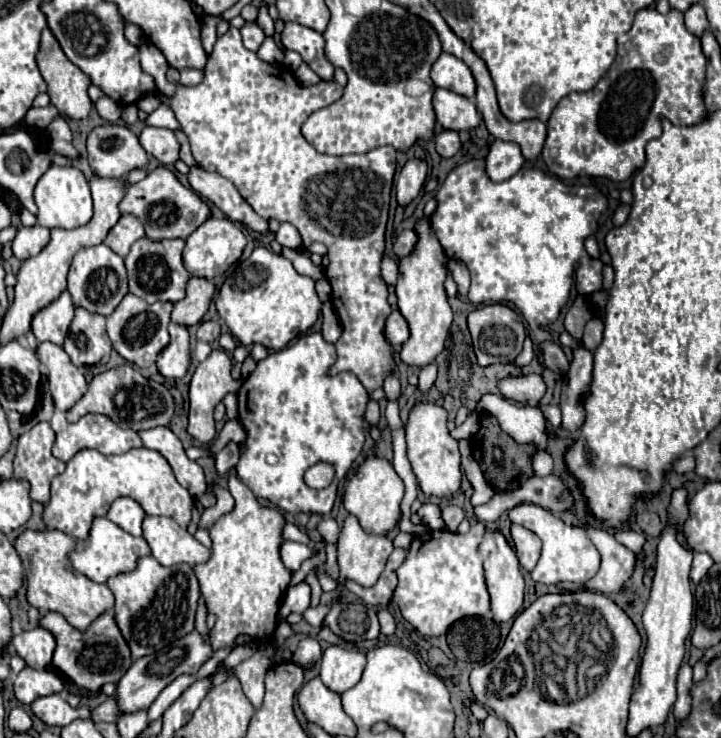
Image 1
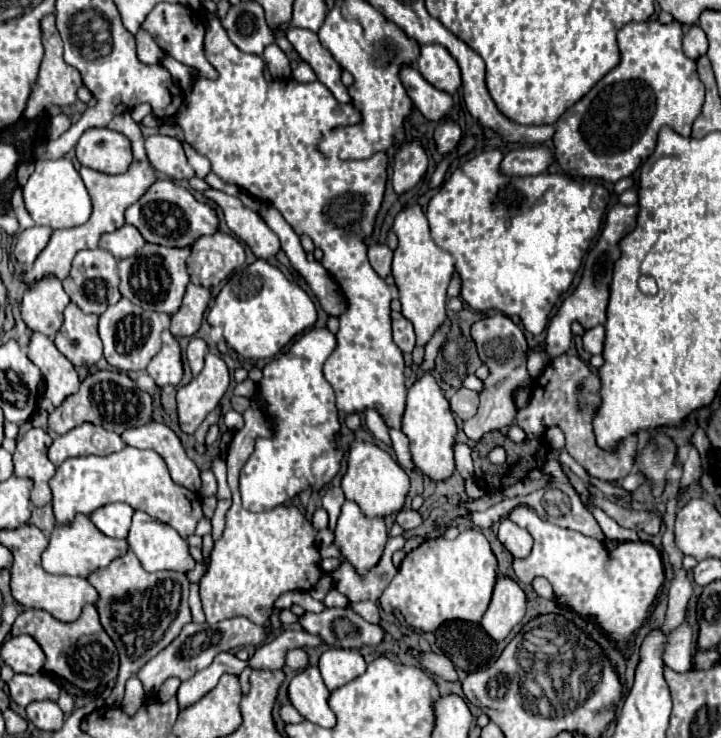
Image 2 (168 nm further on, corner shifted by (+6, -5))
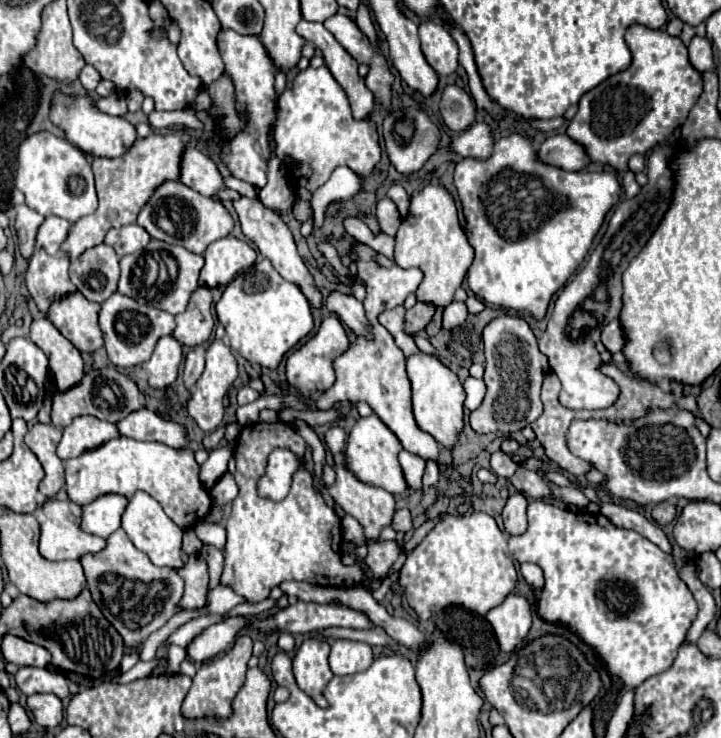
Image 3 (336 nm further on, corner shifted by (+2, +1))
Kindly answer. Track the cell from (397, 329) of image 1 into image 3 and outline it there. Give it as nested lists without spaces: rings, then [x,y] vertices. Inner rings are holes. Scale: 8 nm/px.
[[[417,302],[411,310],[407,310],[407,316],[405,316],[405,330],[407,334],[413,334],[413,332],[421,332],[435,316],[435,306],[429,304],[429,302]]]

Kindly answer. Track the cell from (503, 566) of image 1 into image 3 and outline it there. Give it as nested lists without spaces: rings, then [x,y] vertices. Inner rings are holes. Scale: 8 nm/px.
[[[509,594],[505,602],[487,612],[503,652],[515,652],[531,630],[531,608],[523,596]]]

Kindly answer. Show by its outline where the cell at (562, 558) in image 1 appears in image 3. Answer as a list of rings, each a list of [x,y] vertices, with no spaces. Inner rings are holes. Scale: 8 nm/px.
[[[529,500],[529,512],[527,512],[527,516],[529,516],[529,528],[527,528],[523,534],[519,534],[519,536],[509,538],[509,554],[511,554],[511,558],[517,560],[519,564],[523,564],[523,562],[533,562],[533,564],[537,564],[537,566],[543,570],[545,586],[543,586],[541,596],[539,596],[539,600],[537,600],[537,614],[539,614],[545,622],[563,624],[563,626],[567,626],[571,632],[575,632],[585,644],[589,644],[589,646],[595,650],[595,654],[597,654],[597,656],[603,660],[603,664],[607,666],[609,674],[621,678],[621,682],[623,682],[629,690],[637,688],[637,686],[643,684],[647,678],[657,676],[657,674],[669,670],[671,664],[673,664],[673,660],[675,660],[675,656],[677,656],[677,650],[679,650],[679,646],[683,644],[683,640],[685,640],[685,636],[687,636],[687,632],[689,632],[689,628],[691,628],[691,624],[693,624],[693,620],[697,618],[697,610],[699,610],[699,608],[697,608],[697,602],[695,602],[695,598],[693,598],[693,594],[691,594],[691,590],[687,588],[687,584],[685,584],[685,582],[679,578],[679,574],[677,574],[677,566],[675,566],[673,556],[671,556],[671,554],[665,554],[657,544],[653,544],[651,540],[647,540],[647,538],[641,536],[639,532],[635,532],[635,530],[625,530],[625,528],[619,528],[619,526],[611,524],[603,514],[573,512],[573,510],[565,508],[565,506],[561,508],[561,506],[555,504],[555,502]]]

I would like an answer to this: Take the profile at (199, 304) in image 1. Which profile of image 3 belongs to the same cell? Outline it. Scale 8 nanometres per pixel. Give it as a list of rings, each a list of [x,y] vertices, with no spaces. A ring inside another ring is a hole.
[[[201,286],[193,292],[187,310],[181,316],[175,316],[175,340],[185,346],[197,346],[205,342],[213,332],[213,316],[211,316],[211,292]]]

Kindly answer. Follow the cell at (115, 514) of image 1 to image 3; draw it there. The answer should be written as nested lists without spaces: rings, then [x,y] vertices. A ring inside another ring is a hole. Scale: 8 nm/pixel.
[[[103,494],[83,506],[81,528],[89,534],[107,538],[121,526],[121,512],[125,510],[125,496]]]

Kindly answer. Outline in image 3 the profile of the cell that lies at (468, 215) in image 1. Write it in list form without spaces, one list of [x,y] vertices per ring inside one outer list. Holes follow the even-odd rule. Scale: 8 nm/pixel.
[[[509,134],[505,138],[499,138],[495,142],[495,152],[493,152],[493,156],[489,160],[473,160],[473,158],[461,160],[455,166],[455,186],[457,186],[457,192],[459,192],[461,204],[463,204],[465,220],[467,220],[467,236],[469,236],[471,246],[475,248],[475,260],[473,260],[471,268],[467,270],[469,288],[475,292],[477,298],[483,298],[491,306],[509,308],[509,310],[515,310],[515,312],[525,310],[537,320],[541,320],[547,314],[547,308],[549,308],[549,302],[551,302],[553,294],[559,288],[565,286],[569,276],[577,270],[577,266],[587,256],[587,252],[589,252],[589,248],[593,244],[593,238],[595,238],[595,234],[599,232],[599,228],[601,228],[601,224],[605,220],[605,214],[611,210],[613,204],[617,204],[619,194],[621,194],[621,182],[619,182],[617,172],[613,172],[613,170],[611,172],[589,172],[589,170],[587,172],[567,172],[567,170],[561,170],[557,166],[545,164],[545,162],[539,160],[537,150],[533,148],[531,140],[527,136],[521,136],[521,134]]]

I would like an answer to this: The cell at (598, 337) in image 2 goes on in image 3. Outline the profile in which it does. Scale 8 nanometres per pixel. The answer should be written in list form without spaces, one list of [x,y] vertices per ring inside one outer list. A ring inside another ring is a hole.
[[[613,320],[603,328],[601,342],[605,344],[609,352],[619,352],[625,346],[625,334],[623,334],[623,326],[619,320]]]

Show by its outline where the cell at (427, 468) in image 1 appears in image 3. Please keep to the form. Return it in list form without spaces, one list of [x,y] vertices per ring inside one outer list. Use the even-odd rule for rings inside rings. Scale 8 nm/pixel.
[[[417,352],[407,358],[407,376],[413,388],[413,414],[423,432],[429,432],[441,446],[455,446],[463,428],[465,390],[457,374],[437,354]]]

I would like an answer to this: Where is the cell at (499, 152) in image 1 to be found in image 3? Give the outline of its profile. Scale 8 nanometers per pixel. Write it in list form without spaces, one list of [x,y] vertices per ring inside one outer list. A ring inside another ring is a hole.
[[[557,134],[543,142],[539,148],[539,156],[547,164],[557,164],[559,168],[565,170],[583,170],[591,164],[583,144],[575,142],[567,134]]]

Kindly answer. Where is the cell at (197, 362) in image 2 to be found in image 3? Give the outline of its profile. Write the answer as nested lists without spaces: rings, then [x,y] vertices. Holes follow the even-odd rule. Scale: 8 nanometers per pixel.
[[[191,350],[185,358],[185,366],[183,366],[183,382],[185,388],[193,388],[195,382],[199,380],[201,372],[203,372],[203,352],[201,350]]]

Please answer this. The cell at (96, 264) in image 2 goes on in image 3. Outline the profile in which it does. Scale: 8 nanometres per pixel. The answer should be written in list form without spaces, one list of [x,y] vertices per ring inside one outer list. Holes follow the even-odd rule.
[[[99,244],[71,264],[69,276],[87,300],[101,304],[117,292],[119,258],[111,246]]]

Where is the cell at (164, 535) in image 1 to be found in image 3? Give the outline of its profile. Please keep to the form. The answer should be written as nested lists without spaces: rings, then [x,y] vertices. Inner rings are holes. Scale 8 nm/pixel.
[[[135,492],[129,498],[127,508],[121,516],[121,528],[127,532],[129,540],[135,544],[135,548],[145,552],[153,560],[153,564],[169,566],[169,568],[181,568],[183,566],[183,562],[181,562],[183,530],[163,512],[159,502],[155,498],[151,498],[147,492]]]

